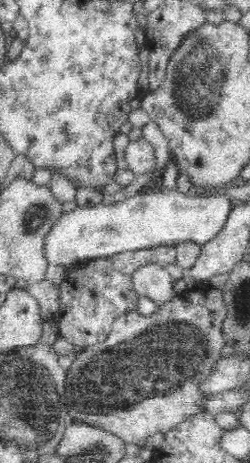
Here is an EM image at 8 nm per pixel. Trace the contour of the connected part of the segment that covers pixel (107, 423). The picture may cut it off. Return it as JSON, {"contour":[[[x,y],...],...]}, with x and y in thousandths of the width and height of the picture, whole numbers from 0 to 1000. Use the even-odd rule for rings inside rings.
{"contour":[[[544,667],[488,678],[476,687],[456,689],[452,708],[440,708],[440,717],[432,717],[428,728],[408,734],[408,739],[336,752],[312,769],[300,769],[268,806],[260,806],[256,834],[268,860],[260,886],[268,888],[272,905],[312,907],[376,922],[412,924],[460,937],[472,946],[484,946],[496,957],[560,961],[592,942],[664,933],[672,924],[688,924],[768,898],[816,892],[816,877],[808,877],[808,873],[816,873],[816,864],[824,864],[836,853],[804,844],[804,829],[816,825],[816,821],[808,821],[816,808],[800,808],[800,803],[808,803],[808,795],[824,795],[824,786],[840,786],[840,782],[856,778],[856,769],[848,769],[848,773],[824,773],[824,756],[832,756],[832,730],[824,730],[824,726],[840,726],[840,721],[816,721],[816,687],[784,687],[784,695],[744,695],[744,691],[728,691],[728,695],[720,695],[720,691],[640,691],[632,674],[640,674],[640,667],[608,680],[572,683],[552,667]],[[696,821],[728,821],[728,825],[736,825],[736,821],[768,821],[768,825],[752,825],[752,829],[768,829],[768,834],[712,834],[712,829],[688,834]]]}

